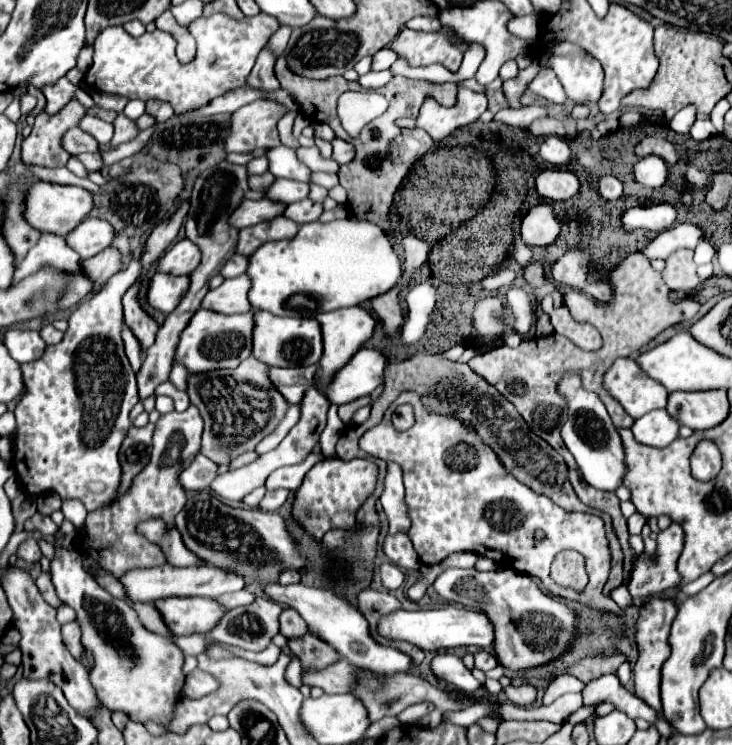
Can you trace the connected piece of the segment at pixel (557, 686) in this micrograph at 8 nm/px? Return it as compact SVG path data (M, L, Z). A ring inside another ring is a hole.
M560 675L556 677L546 689L544 689L544 697L542 697L542 705L550 705L556 697L568 693L568 691L582 691L584 683L578 681L572 675Z

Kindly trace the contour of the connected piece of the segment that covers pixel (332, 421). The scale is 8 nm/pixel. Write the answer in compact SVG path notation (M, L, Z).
M336 405L330 407L330 411L328 411L328 425L322 431L322 435L320 435L320 447L322 447L322 453L326 453L326 455L334 455L336 441L338 441L338 437L342 433L342 427L344 427L340 417L336 415L336 409L338 409Z

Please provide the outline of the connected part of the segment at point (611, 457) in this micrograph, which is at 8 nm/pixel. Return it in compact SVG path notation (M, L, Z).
M564 373L556 389L568 403L568 421L562 425L564 445L574 455L584 479L592 483L592 487L616 491L616 487L620 487L620 479L624 477L624 449L618 429L614 427L606 411L606 405L602 403L598 393L584 389L578 373Z

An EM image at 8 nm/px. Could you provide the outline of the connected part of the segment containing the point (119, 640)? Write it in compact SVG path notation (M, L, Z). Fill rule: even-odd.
M56 547L56 559L52 561L52 583L56 589L56 595L62 599L62 603L70 605L76 611L76 621L82 629L82 643L88 645L88 651L94 657L94 667L90 671L90 681L96 689L96 695L104 707L110 711L122 711L128 715L130 721L136 723L158 723L162 727L168 727L174 719L176 703L180 701L180 693L184 687L184 653L182 649L170 641L168 637L156 635L148 631L140 619L136 617L136 611L132 609L130 601L112 597L106 589L102 589L84 569L82 569L82 557L80 553L70 553L68 549Z

